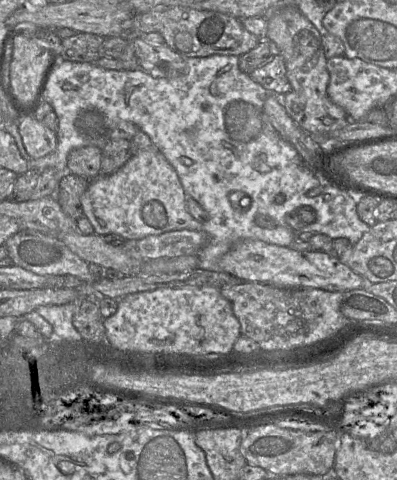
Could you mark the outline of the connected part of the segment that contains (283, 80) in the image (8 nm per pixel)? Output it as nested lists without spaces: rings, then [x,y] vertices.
[[[280,54],[274,55],[267,63],[253,70],[250,77],[270,94],[282,97],[291,90],[285,61]]]

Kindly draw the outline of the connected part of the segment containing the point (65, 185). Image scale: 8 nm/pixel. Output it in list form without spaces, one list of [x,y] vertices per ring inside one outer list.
[[[68,173],[60,180],[57,190],[51,195],[62,210],[75,221],[84,216],[81,196],[87,190],[89,182],[80,176]]]

